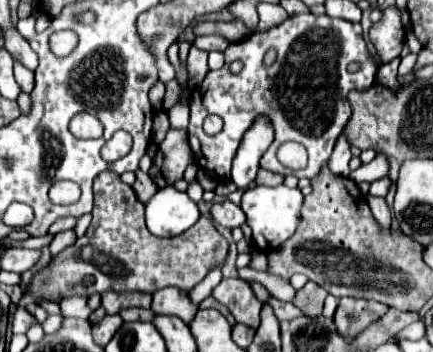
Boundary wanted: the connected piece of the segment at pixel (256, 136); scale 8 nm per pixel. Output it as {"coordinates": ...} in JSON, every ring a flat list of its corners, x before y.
{"coordinates":[[258,116,254,120,254,124,248,128,248,132,244,134,240,148,234,156,234,164,232,164,232,182,246,190,258,172,258,162,262,158,262,154,268,150,268,146,274,140,274,128,268,122,266,116]]}

